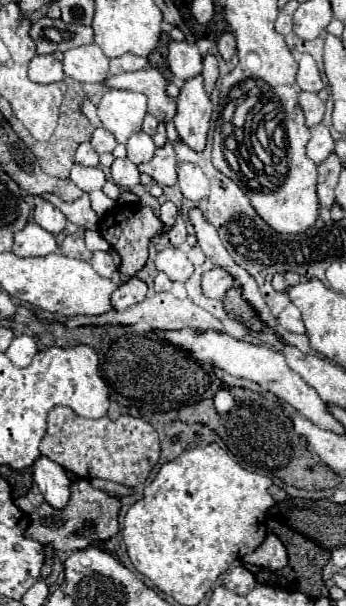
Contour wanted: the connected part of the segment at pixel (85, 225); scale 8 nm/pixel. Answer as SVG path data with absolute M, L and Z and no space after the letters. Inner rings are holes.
M42 195L42 199L50 201L54 207L58 207L66 215L66 219L72 221L74 225L78 225L80 229L98 229L98 225L100 225L98 215L90 207L90 199L84 195L74 203L66 203L56 195Z

